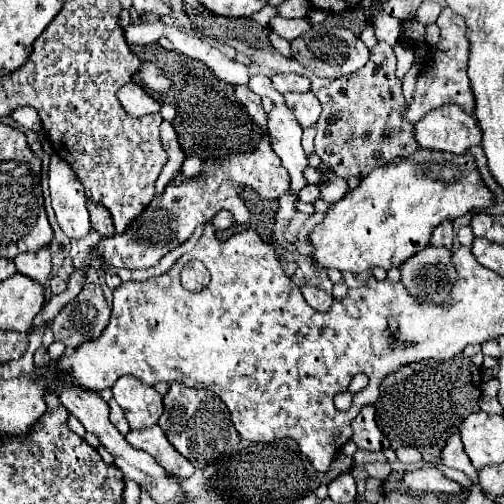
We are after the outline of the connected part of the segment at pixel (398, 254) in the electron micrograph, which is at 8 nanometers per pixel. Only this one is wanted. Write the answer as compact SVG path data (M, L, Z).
M420 148L416 150L416 154L404 160L394 160L392 164L374 168L366 178L362 178L356 190L350 190L344 200L332 204L324 222L316 226L310 234L314 246L312 258L318 266L348 270L352 274L360 274L364 270L370 272L376 266L382 266L386 270L398 268L408 256L428 246L428 236L432 234L432 228L436 228L440 222L456 220L466 214L486 210L490 206L494 206L494 194L480 178L472 154L466 152L456 156L448 152L424 152Z

